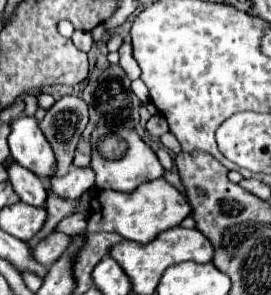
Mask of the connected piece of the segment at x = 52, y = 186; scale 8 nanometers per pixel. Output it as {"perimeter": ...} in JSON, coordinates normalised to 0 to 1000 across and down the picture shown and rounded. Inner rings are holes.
{"perimeter":[[[262,563],[255,590],[188,603],[173,644],[232,678],[284,678],[343,631],[343,617],[351,617],[351,603],[343,603],[343,576],[328,576],[328,563],[321,569]]]}

